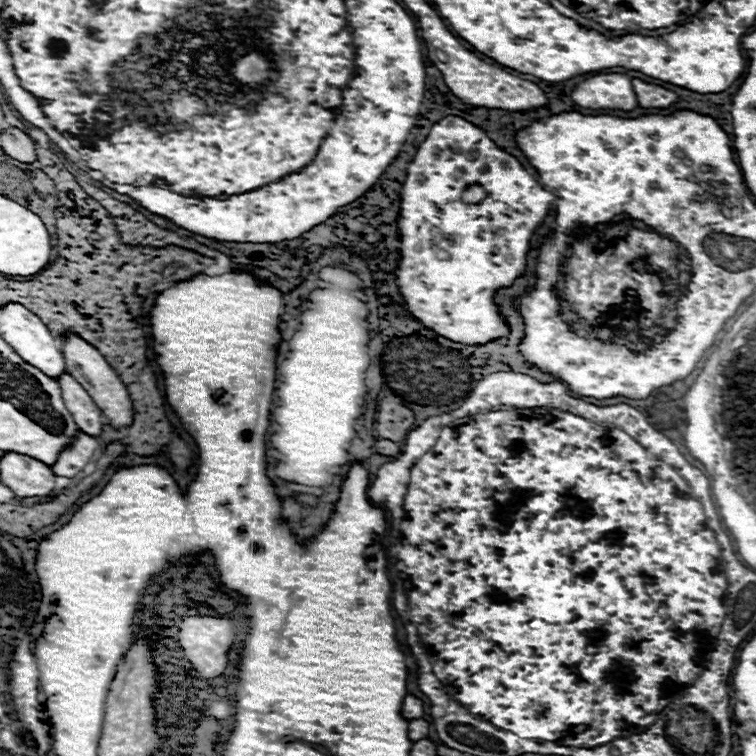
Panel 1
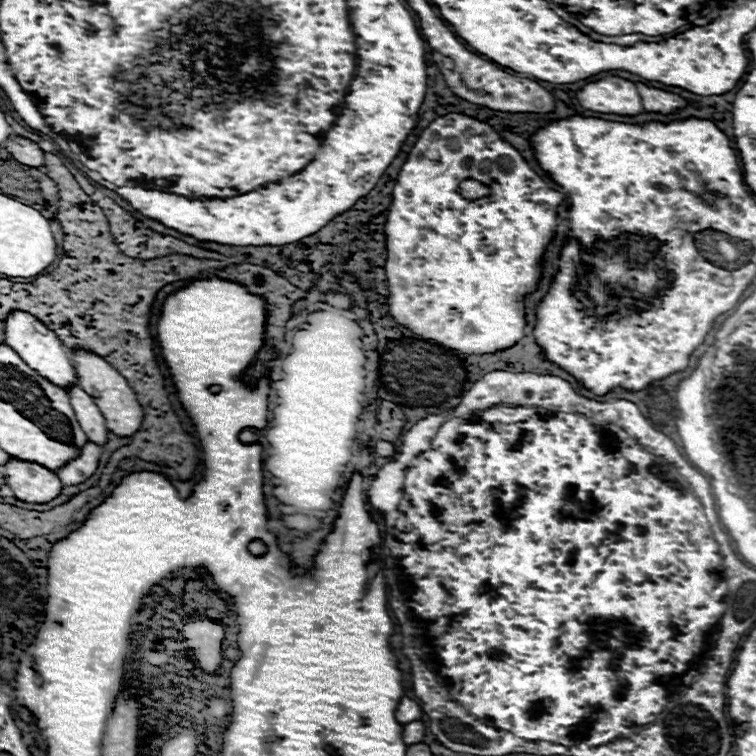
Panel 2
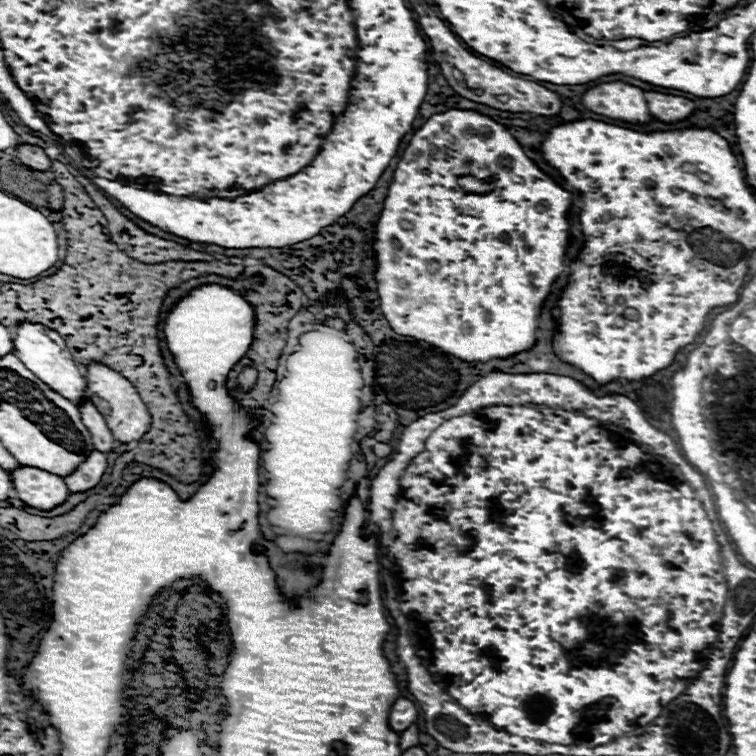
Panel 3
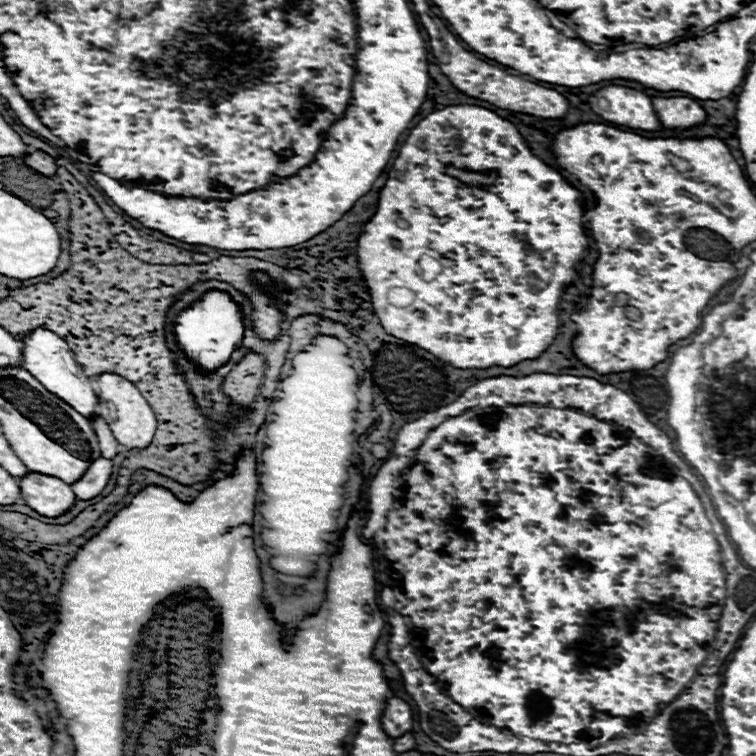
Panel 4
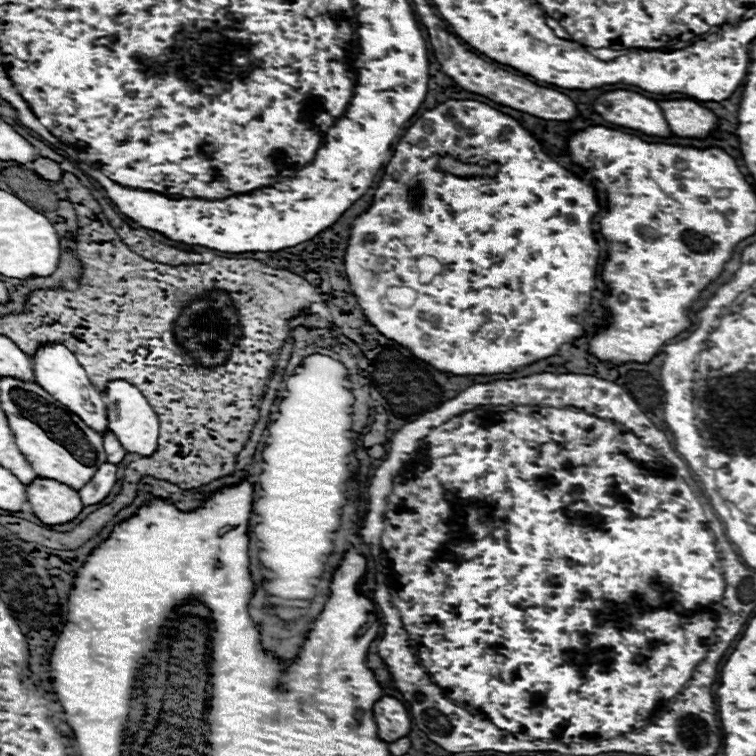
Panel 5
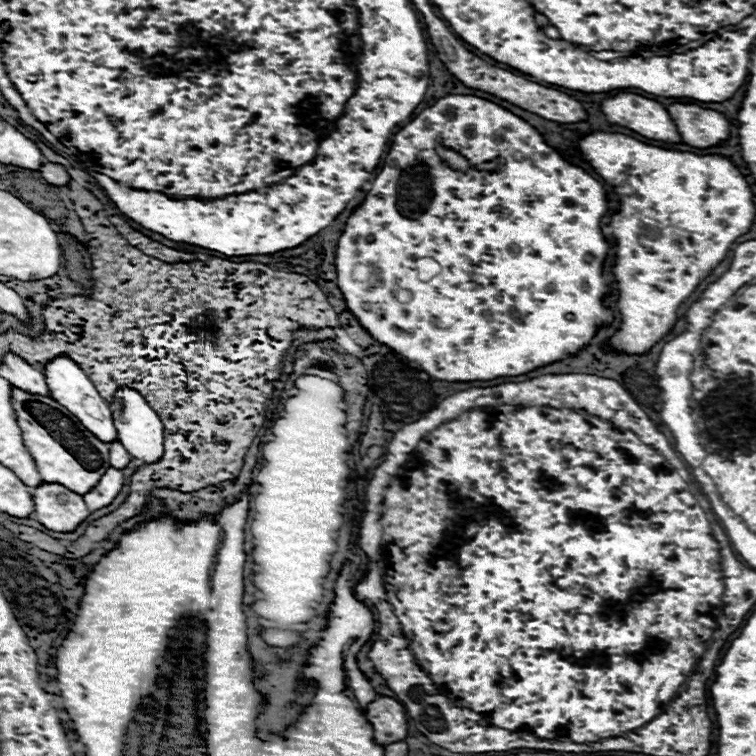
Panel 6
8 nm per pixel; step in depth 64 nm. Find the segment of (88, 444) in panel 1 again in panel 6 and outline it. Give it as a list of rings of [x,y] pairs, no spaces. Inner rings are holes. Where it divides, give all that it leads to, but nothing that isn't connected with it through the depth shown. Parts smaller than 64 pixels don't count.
[[[110,466],[110,468],[102,474],[102,478],[98,480],[98,484],[96,484],[90,492],[86,492],[86,494],[82,496],[84,502],[86,502],[86,506],[88,506],[88,510],[98,510],[98,508],[108,506],[108,504],[118,496],[122,484],[124,484],[122,472]]]

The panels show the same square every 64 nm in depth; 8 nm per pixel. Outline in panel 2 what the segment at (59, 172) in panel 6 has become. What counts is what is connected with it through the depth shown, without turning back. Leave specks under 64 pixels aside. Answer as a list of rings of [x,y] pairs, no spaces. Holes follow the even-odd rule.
[[[10,136],[6,142],[4,142],[4,148],[8,150],[8,154],[12,154],[14,160],[26,164],[26,166],[32,166],[32,168],[38,168],[42,166],[44,162],[44,152],[40,150],[40,146],[24,136]]]

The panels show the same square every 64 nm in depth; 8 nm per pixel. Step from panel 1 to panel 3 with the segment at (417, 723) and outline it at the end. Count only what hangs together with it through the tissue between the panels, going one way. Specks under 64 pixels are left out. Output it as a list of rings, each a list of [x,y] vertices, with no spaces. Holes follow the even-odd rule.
[[[412,724],[410,728],[406,728],[402,734],[400,734],[400,746],[402,746],[402,750],[406,750],[406,748],[410,748],[410,746],[418,746],[418,726],[416,724]]]

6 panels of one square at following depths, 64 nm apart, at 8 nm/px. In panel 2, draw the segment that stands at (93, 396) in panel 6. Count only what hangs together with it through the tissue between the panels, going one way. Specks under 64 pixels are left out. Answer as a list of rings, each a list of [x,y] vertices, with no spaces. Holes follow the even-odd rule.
[[[22,310],[10,312],[4,320],[4,338],[6,338],[6,344],[14,348],[20,354],[20,358],[24,358],[26,364],[30,364],[30,368],[38,370],[38,374],[42,374],[44,378],[50,378],[50,382],[54,382],[56,386],[68,388],[70,382],[76,382],[76,374],[66,346],[58,340],[58,336],[52,330],[46,328],[44,322],[40,322],[32,314]]]

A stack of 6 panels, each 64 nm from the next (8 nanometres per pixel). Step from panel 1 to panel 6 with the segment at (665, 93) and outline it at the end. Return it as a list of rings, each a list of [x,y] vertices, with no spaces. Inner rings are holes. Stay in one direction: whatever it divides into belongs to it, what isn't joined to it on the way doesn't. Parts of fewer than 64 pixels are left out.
[[[670,104],[666,110],[674,120],[682,142],[690,146],[708,148],[728,138],[728,120],[714,110],[696,104]]]

